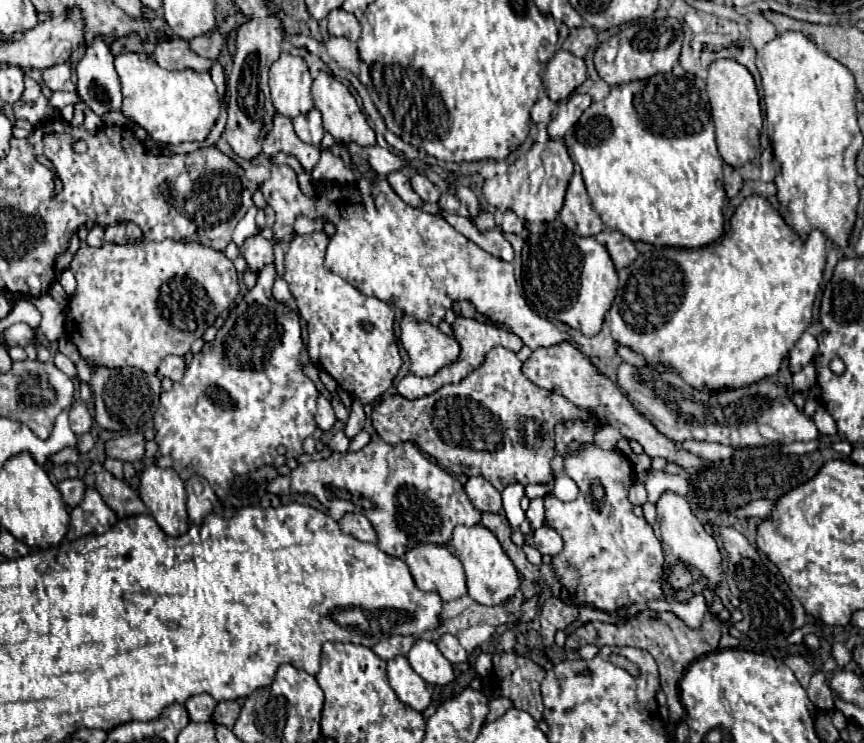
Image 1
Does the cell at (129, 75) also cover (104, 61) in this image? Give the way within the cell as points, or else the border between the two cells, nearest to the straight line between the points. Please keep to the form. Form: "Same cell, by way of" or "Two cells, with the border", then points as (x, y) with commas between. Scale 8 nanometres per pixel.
Two cells, with the border (115, 56), (115, 68), (117, 74), (120, 76), (121, 92), (123, 97), (119, 111)

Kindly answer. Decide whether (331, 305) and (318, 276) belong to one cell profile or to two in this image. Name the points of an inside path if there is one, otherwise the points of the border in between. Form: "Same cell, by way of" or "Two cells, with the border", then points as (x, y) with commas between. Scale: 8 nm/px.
Same cell, by way of (328, 290)

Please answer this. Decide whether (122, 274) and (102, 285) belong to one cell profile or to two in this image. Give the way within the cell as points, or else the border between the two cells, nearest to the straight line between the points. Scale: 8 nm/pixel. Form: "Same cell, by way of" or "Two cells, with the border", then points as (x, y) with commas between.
Same cell, by way of (120, 293)

